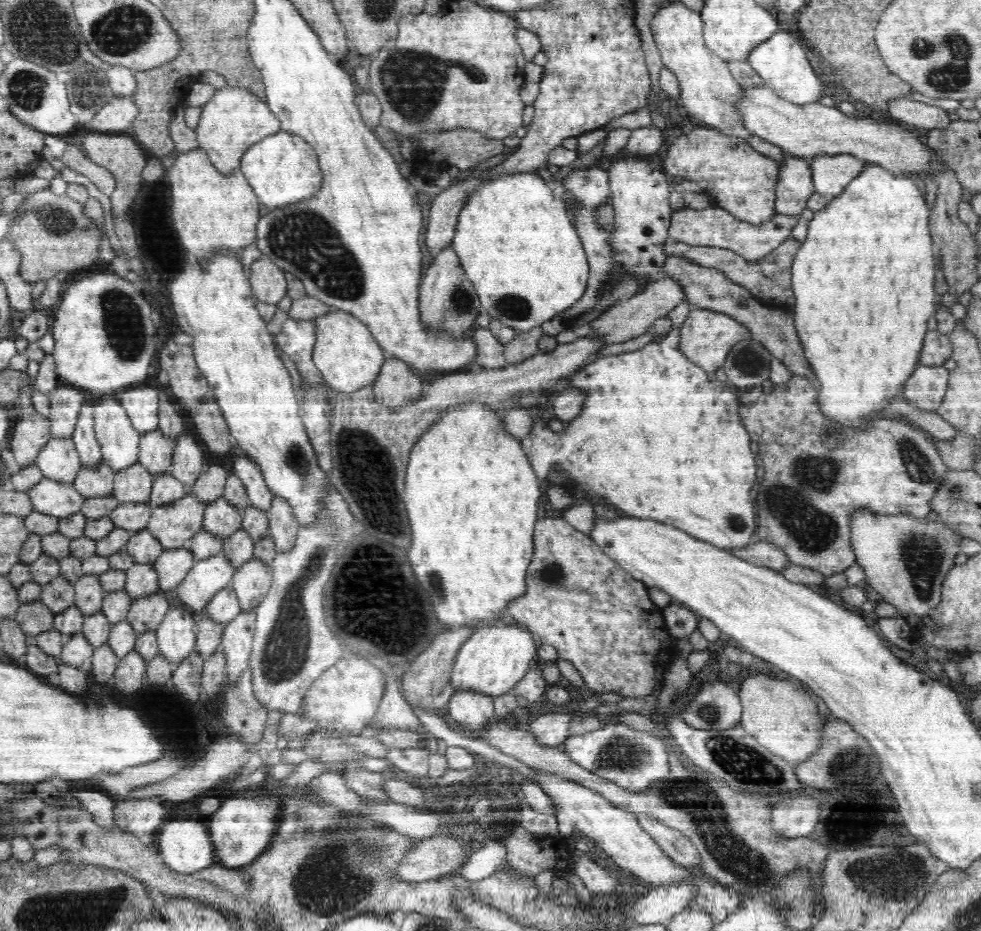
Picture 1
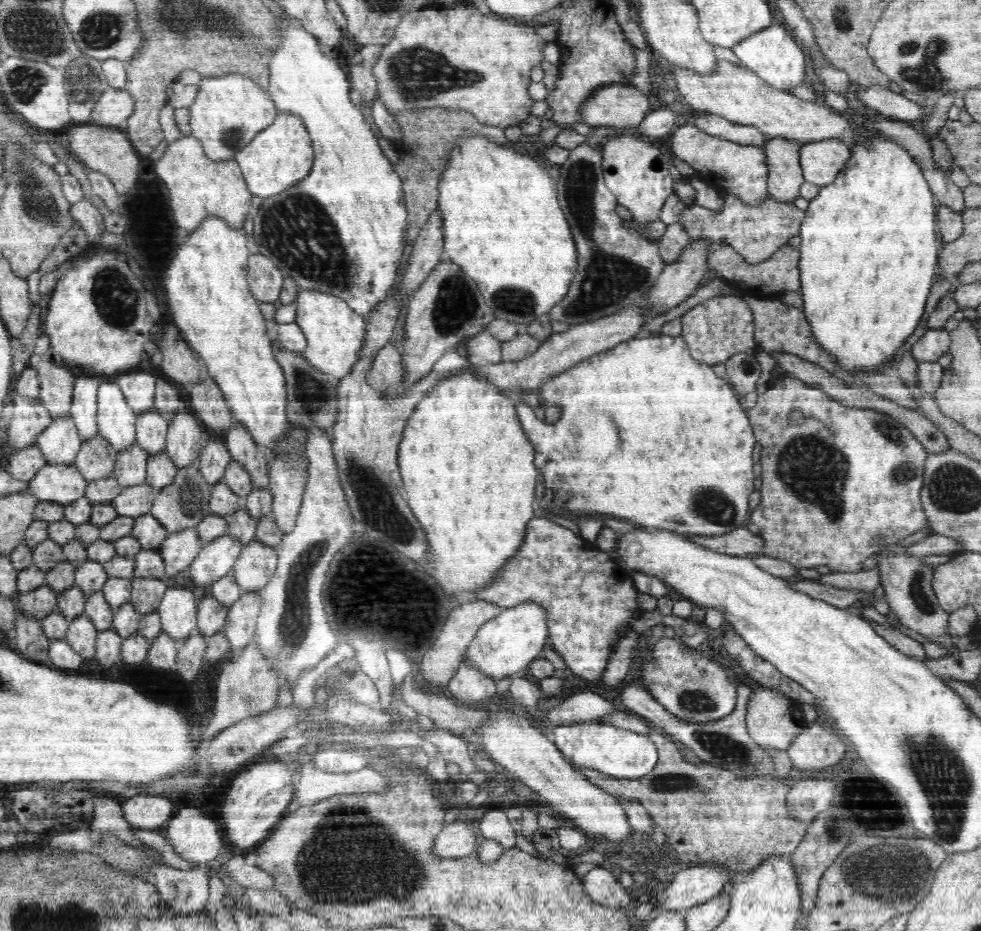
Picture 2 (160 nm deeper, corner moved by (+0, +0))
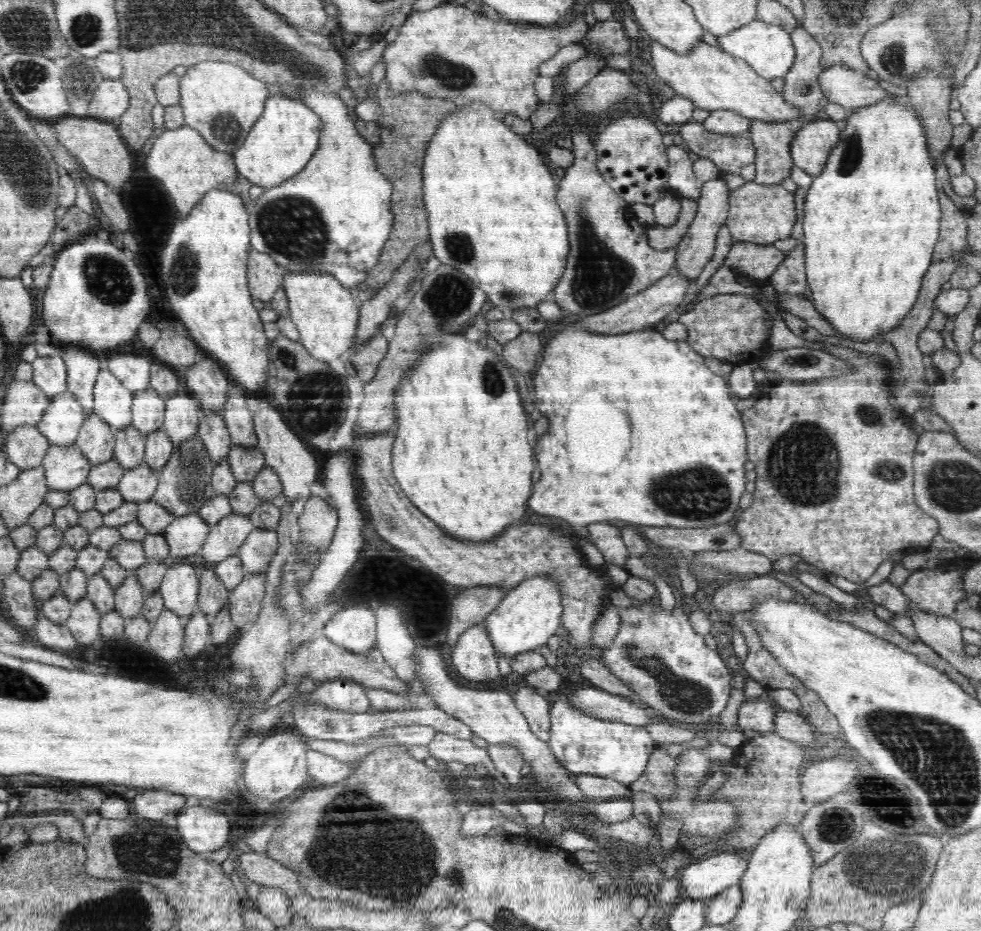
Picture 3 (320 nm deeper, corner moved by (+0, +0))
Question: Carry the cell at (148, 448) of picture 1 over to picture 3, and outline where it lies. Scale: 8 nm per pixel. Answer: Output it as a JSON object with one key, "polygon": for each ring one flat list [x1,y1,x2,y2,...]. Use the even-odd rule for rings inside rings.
{"polygon":[[150,387,148,390,132,395,131,413,134,427,144,436,162,429,165,400,160,397,160,394]]}

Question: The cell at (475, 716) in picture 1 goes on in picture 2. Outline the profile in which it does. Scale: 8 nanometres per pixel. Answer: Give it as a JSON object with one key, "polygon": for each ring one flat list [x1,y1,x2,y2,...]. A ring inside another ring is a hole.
{"polygon":[[464,660,454,678,448,681,447,690,460,704,480,704,496,694,496,681,472,671]]}

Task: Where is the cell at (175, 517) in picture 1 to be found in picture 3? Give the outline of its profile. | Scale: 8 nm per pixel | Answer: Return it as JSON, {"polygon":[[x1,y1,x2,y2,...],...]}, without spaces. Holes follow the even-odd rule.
{"polygon":[[194,436,192,440,182,443,181,446,173,447,168,462,165,462,165,465,157,472,158,486,151,499,168,509,174,514,174,518,197,513,204,503,215,496,211,483,215,465,204,443,200,441,200,437]]}

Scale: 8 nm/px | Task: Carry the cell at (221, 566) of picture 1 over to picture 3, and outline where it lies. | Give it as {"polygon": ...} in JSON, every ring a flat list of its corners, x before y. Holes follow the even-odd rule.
{"polygon":[[232,511,220,523,210,526,208,537,196,558,197,564,215,567,230,556,238,556,242,544,254,530,255,524,248,515]]}

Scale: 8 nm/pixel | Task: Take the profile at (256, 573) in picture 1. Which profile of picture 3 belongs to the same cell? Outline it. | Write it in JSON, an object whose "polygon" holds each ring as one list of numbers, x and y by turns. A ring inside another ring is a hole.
{"polygon":[[255,530,246,538,239,550,245,574,267,572,279,548,277,530]]}

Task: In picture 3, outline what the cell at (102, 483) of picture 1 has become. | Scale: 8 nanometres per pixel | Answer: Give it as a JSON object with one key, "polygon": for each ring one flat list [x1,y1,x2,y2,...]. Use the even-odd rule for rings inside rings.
{"polygon":[[96,413,83,422,75,444,88,458,91,466,108,462,115,453,115,435]]}

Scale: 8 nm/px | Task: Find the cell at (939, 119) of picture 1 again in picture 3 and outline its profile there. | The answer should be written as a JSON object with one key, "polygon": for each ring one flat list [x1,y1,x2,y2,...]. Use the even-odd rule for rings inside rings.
{"polygon":[[846,67,822,69,818,83,828,103,838,104,848,110,873,107,892,96,876,80]]}

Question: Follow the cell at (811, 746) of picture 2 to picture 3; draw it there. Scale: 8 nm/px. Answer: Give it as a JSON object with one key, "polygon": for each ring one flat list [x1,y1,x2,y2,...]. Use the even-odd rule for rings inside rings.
{"polygon":[[778,707,776,716,776,734,783,739,790,740,795,746,812,746,812,724,800,712,790,712]]}

